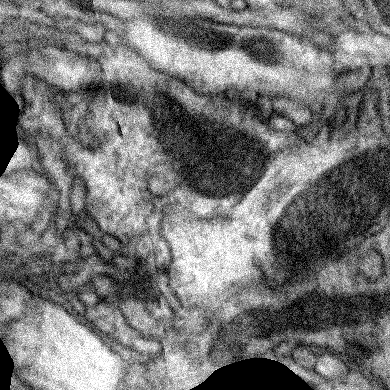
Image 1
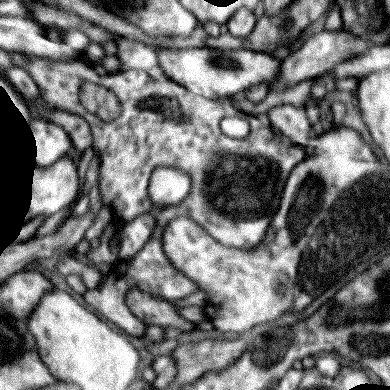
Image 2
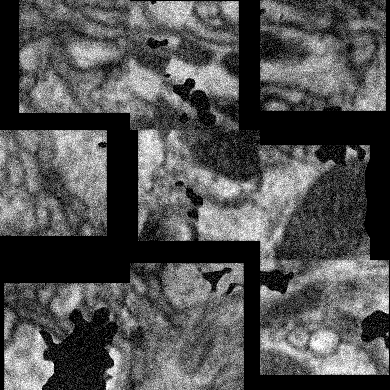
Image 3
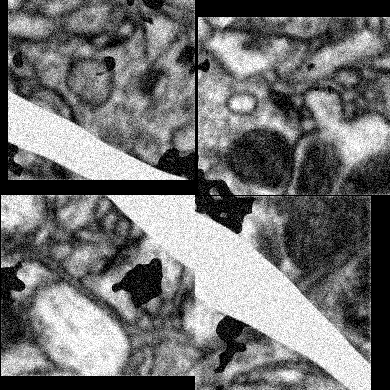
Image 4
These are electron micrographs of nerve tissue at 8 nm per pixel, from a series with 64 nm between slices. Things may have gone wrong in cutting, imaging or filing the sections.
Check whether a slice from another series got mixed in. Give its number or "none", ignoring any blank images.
none

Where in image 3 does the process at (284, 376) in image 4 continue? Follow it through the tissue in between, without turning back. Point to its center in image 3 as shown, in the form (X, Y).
(323, 342)

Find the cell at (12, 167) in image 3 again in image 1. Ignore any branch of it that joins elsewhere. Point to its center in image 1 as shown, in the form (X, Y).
(42, 223)

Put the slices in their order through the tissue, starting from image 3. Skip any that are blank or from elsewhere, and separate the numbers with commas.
3, 1, 2, 4

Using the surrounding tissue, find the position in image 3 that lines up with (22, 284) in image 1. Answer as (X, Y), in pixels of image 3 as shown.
(13, 308)

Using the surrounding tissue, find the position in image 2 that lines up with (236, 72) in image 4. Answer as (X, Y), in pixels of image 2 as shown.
(204, 87)

